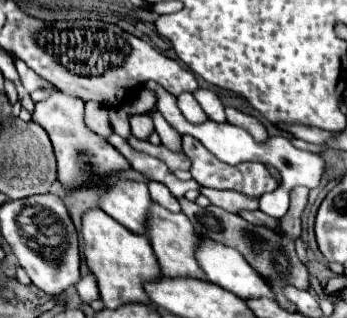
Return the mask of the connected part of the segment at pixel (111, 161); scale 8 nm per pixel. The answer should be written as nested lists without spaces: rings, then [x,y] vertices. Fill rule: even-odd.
[[[55,93],[35,105],[33,121],[39,123],[51,137],[59,165],[59,181],[65,185],[65,189],[81,187],[87,179],[95,179],[101,183],[111,173],[129,169],[129,163],[125,163],[125,157],[117,149],[113,149],[113,145],[105,143],[103,137],[87,129],[87,125],[83,123],[83,101],[67,97],[63,93]]]

